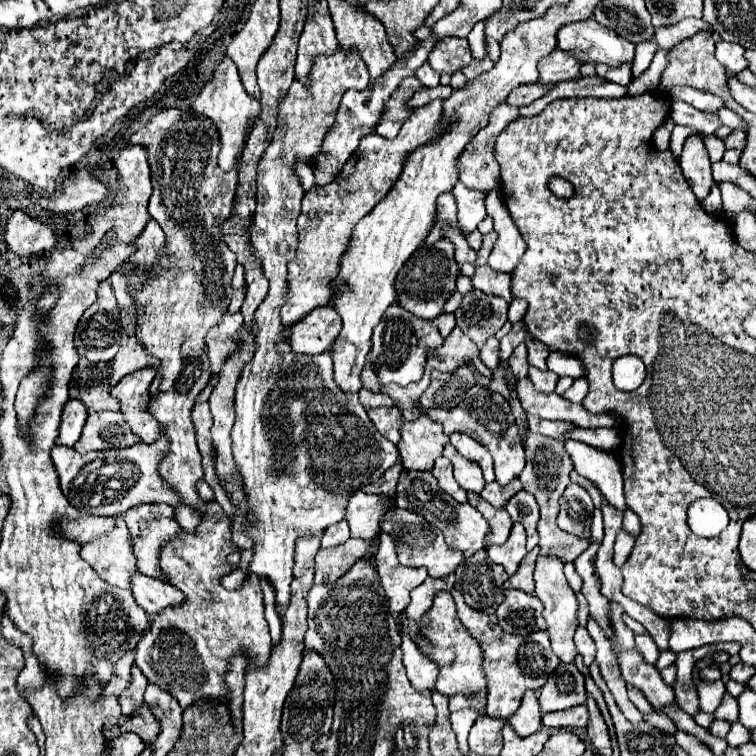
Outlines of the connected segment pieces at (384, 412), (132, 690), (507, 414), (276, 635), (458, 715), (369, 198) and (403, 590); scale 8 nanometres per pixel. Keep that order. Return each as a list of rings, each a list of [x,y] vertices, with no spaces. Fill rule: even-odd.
[[[388,407],[368,409],[368,417],[372,419],[372,423],[376,425],[376,429],[378,429],[378,433],[382,437],[392,441],[394,445],[400,443],[400,429],[402,429],[402,425],[406,421],[402,411],[398,411],[396,407],[392,407],[392,409],[388,409]]]
[[[134,665],[132,667],[132,683],[128,685],[128,689],[122,693],[120,697],[120,707],[122,707],[122,715],[132,715],[136,709],[140,709],[140,705],[144,703],[144,689],[148,687],[148,679],[140,673],[140,669]]]
[[[474,385],[472,389],[468,389],[464,401],[454,407],[454,409],[432,409],[432,411],[424,411],[430,417],[434,417],[436,421],[440,421],[444,425],[444,433],[450,435],[454,431],[460,431],[472,439],[476,439],[478,443],[482,443],[488,453],[494,459],[494,471],[496,471],[496,481],[500,485],[510,483],[516,475],[520,475],[520,471],[524,469],[524,449],[520,449],[520,437],[518,437],[518,427],[514,421],[514,415],[510,411],[510,405],[504,403],[504,397],[498,393],[492,393],[486,387]]]
[[[264,579],[260,581],[260,585],[262,585],[262,593],[264,593],[264,607],[266,607],[266,621],[270,625],[270,637],[272,637],[272,643],[276,645],[280,641],[280,637],[282,637],[282,621],[280,621],[280,617],[274,611],[272,587]]]
[[[460,709],[456,711],[454,715],[450,715],[450,721],[452,721],[452,729],[458,737],[458,743],[460,743],[460,751],[466,755],[468,753],[468,731],[470,727],[474,725],[474,721],[480,717],[480,711],[476,709]]]
[[[436,99],[422,109],[414,109],[414,113],[404,121],[400,133],[394,139],[370,133],[360,141],[356,153],[352,153],[340,175],[332,183],[324,187],[314,185],[312,193],[304,195],[302,213],[298,217],[300,243],[296,257],[288,263],[288,303],[282,307],[282,319],[286,327],[300,321],[312,309],[328,303],[332,291],[324,291],[324,287],[328,287],[330,281],[338,275],[340,257],[352,239],[356,221],[368,215],[376,207],[376,203],[386,197],[402,171],[406,155],[418,145],[424,145],[438,137],[440,111],[442,99]]]
[[[388,533],[380,535],[376,567],[394,613],[402,613],[402,609],[408,605],[408,593],[428,577],[428,571],[422,567],[406,567],[398,563],[396,549]]]

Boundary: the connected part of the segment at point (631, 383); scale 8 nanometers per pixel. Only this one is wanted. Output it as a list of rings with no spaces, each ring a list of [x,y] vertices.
[[[624,355],[614,361],[614,387],[620,391],[634,391],[642,385],[646,377],[646,369],[640,357]]]

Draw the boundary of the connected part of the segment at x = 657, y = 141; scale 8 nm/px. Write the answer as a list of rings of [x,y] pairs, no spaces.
[[[666,119],[664,125],[660,125],[656,129],[656,133],[654,133],[654,147],[656,149],[668,149],[668,141],[670,141],[672,127],[674,127],[674,121],[672,119]]]

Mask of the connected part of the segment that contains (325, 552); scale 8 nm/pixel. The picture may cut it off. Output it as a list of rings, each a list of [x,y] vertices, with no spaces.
[[[348,539],[336,547],[318,549],[316,553],[316,577],[314,585],[326,585],[340,579],[368,549],[364,539]]]

